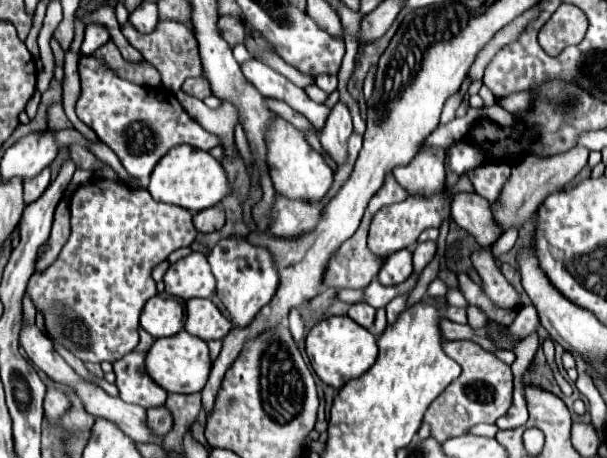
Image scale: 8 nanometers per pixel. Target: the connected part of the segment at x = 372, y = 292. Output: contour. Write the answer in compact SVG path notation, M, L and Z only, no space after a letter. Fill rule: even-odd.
M409 277L405 283L401 283L401 285L397 285L397 287L383 287L383 285L379 285L377 279L373 279L371 285L363 289L363 301L369 303L371 307L375 307L375 309L385 307L393 297L411 291L411 289L415 287L415 283L417 283L417 281L415 281L413 277Z

